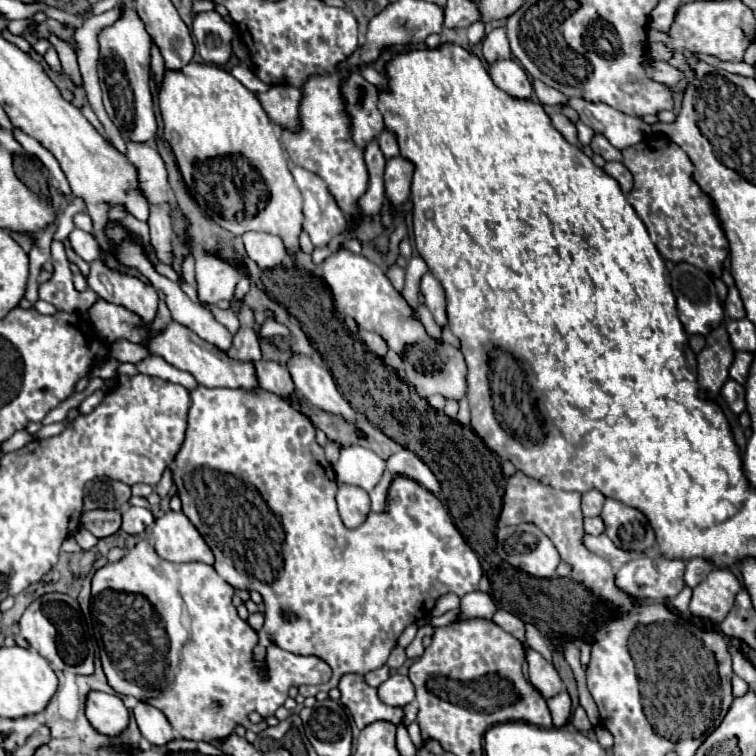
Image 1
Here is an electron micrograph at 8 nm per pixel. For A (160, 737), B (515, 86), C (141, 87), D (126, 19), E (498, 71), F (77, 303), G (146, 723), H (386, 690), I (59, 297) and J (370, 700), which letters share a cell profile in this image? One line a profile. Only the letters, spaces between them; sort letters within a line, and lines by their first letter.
A G
B E
C D
F I
H
J

